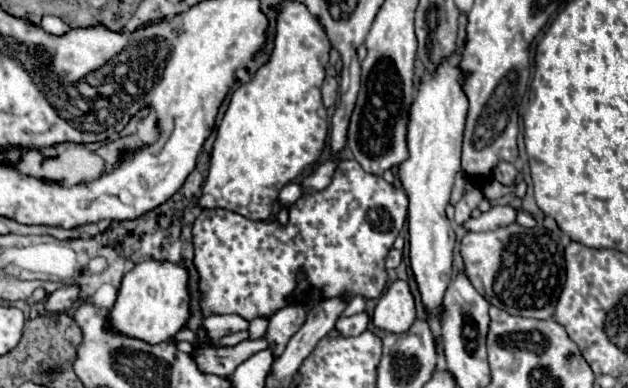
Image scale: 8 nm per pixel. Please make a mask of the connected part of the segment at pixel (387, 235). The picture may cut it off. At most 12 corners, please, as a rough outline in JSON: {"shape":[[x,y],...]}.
{"shape":[[340,160],[286,226],[196,218],[202,310],[378,298],[408,196]]}

